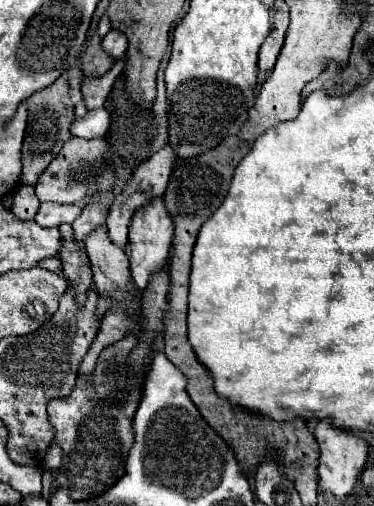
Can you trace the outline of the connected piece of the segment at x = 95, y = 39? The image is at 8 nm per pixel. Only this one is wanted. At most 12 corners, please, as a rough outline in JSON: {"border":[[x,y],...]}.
{"border":[[94,34],[82,56],[88,76],[102,76],[114,60],[102,50],[102,38]]}

